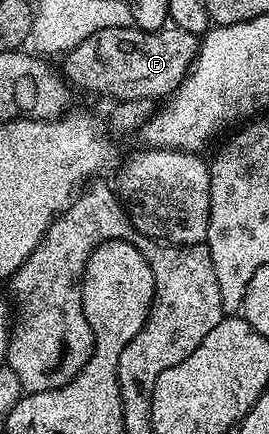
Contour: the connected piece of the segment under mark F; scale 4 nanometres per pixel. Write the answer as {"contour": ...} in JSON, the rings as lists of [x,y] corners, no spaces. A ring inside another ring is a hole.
{"contour":[[[133,25],[119,27],[103,27],[103,31],[95,31],[83,43],[64,54],[63,76],[74,90],[86,89],[89,93],[98,93],[101,97],[114,97],[114,102],[144,101],[170,96],[181,85],[183,79],[193,68],[193,63],[200,49],[198,36],[182,28],[167,25],[155,32],[143,31]]]}

